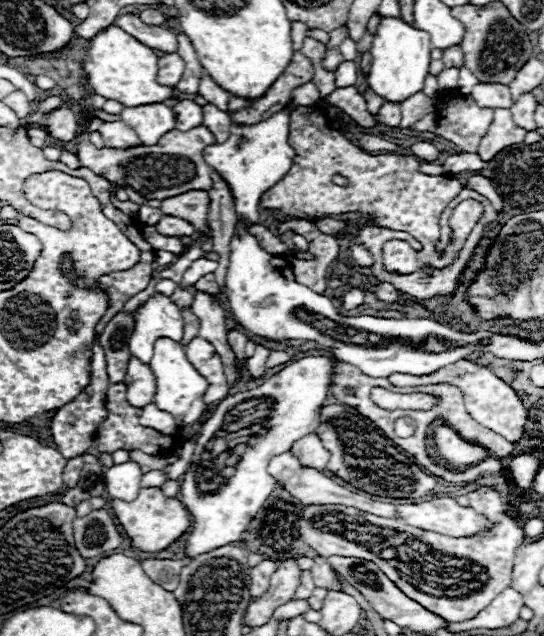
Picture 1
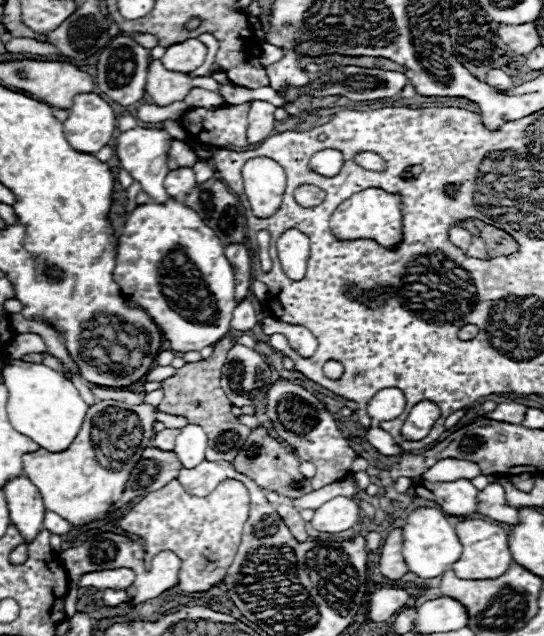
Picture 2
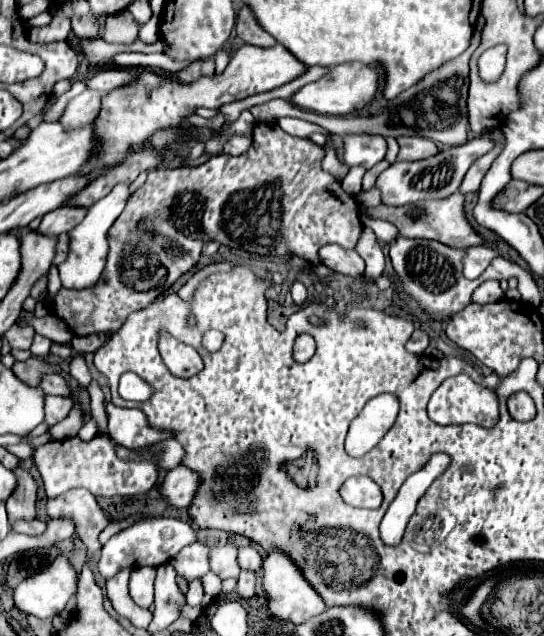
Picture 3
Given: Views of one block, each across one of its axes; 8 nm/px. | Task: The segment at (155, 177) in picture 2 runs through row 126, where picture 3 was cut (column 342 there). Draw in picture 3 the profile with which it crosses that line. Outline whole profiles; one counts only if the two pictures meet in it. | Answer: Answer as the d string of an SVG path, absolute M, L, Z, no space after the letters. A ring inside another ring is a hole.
M346 134L342 136L342 162L346 166L372 168L386 154L386 140L378 134Z

